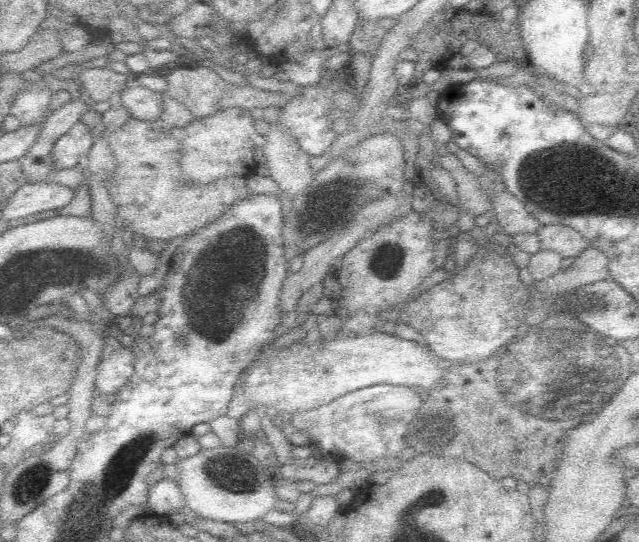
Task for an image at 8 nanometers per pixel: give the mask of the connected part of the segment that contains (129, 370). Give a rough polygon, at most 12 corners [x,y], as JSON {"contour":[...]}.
{"contour":[[125,346],[102,356],[94,387],[115,393],[133,375]]}

